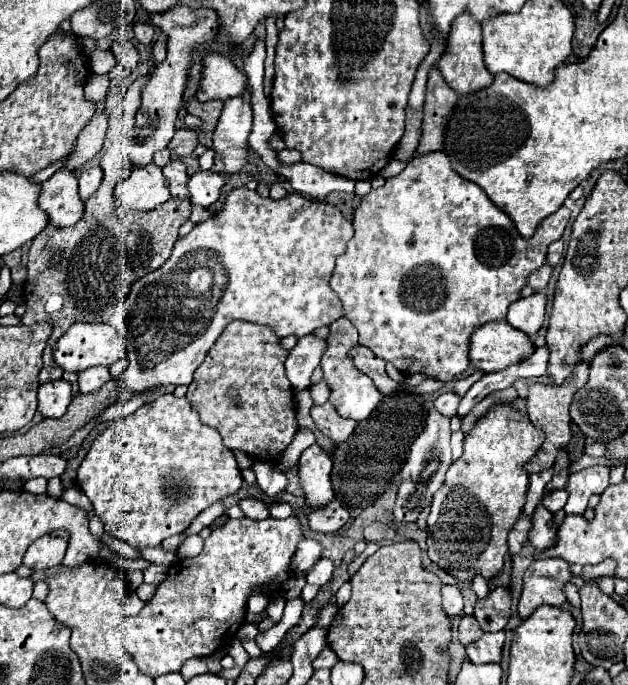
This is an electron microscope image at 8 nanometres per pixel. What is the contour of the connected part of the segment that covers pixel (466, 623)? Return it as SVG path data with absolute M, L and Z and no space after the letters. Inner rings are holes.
M462 616L460 618L460 626L458 626L458 634L460 634L460 642L466 646L466 644L472 644L474 640L478 640L484 632L476 624L474 616Z

